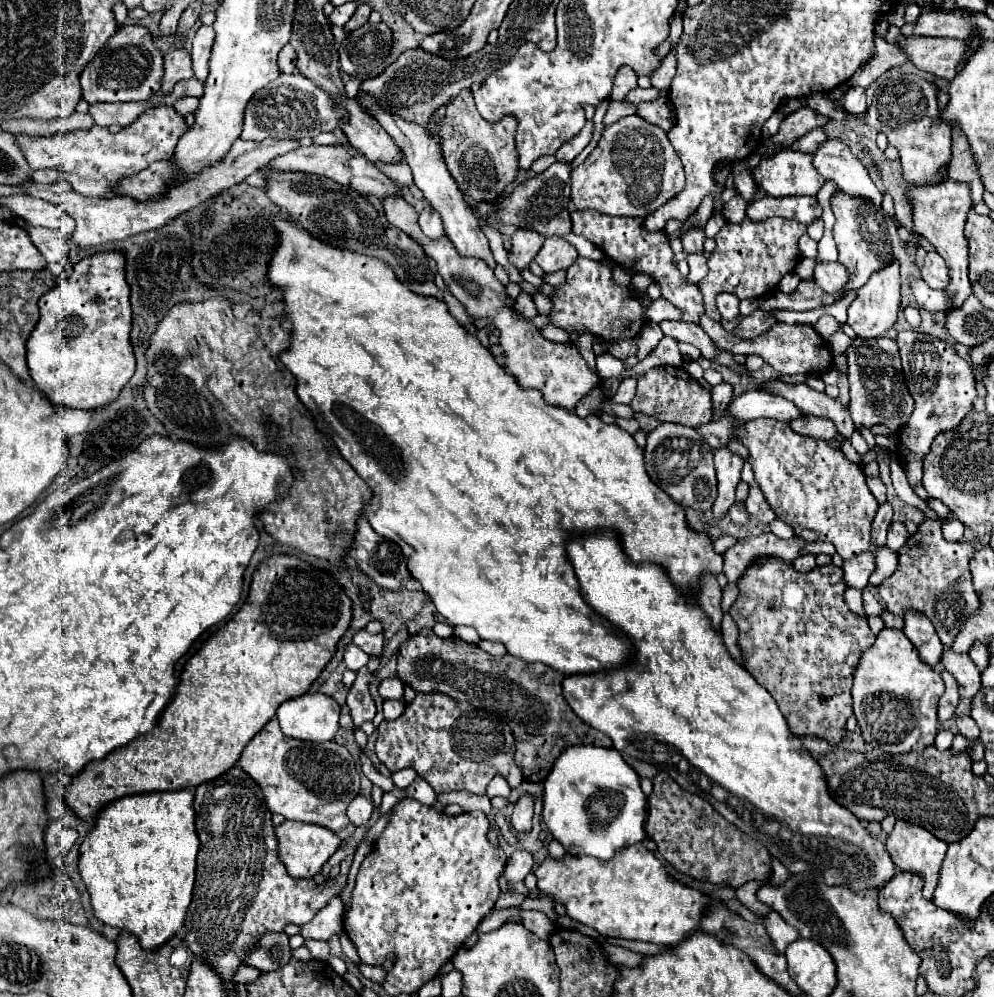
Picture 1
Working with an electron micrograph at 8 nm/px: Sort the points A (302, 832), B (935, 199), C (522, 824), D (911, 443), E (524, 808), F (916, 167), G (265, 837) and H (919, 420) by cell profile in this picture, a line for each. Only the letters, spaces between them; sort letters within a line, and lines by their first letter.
A
B
C E
D H
F
G

